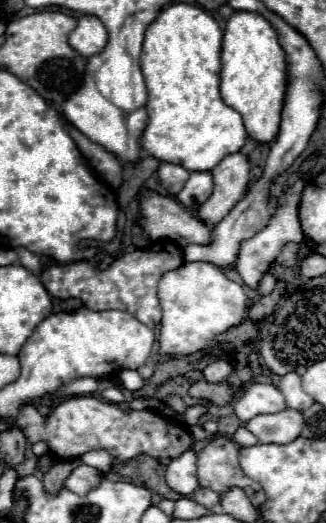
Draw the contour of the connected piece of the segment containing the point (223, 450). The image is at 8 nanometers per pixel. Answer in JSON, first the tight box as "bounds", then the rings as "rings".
{"bounds":[198,435,266,507],"rings":[[[220,435],[208,443],[208,447],[200,449],[198,453],[198,483],[200,487],[208,487],[216,493],[224,493],[230,487],[240,487],[246,491],[250,501],[260,507],[266,497],[262,487],[246,479],[240,463],[238,463],[240,445],[232,439]]]}

